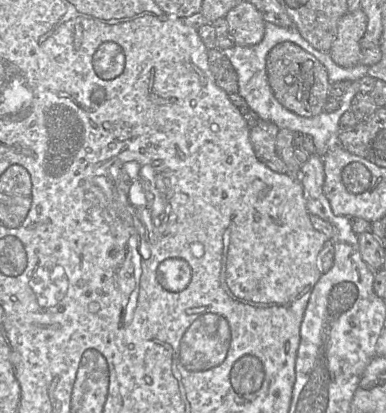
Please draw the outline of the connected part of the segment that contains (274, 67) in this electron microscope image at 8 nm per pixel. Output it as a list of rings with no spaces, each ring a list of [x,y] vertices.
[[[293,42],[278,43],[267,55],[266,70],[275,98],[286,109],[306,118],[314,117],[324,111],[331,83],[327,69],[312,54]]]

